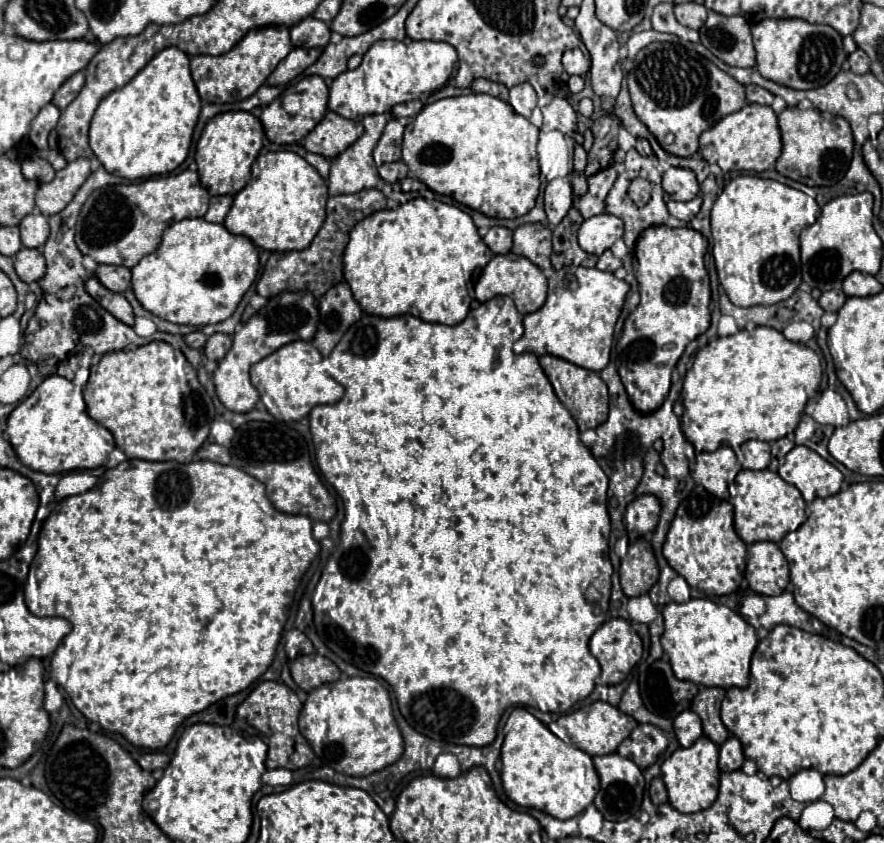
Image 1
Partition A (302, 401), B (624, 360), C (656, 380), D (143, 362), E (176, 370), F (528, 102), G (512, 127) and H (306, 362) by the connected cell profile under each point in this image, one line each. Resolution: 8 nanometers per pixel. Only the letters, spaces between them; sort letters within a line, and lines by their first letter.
A H
B C
D E
F
G

